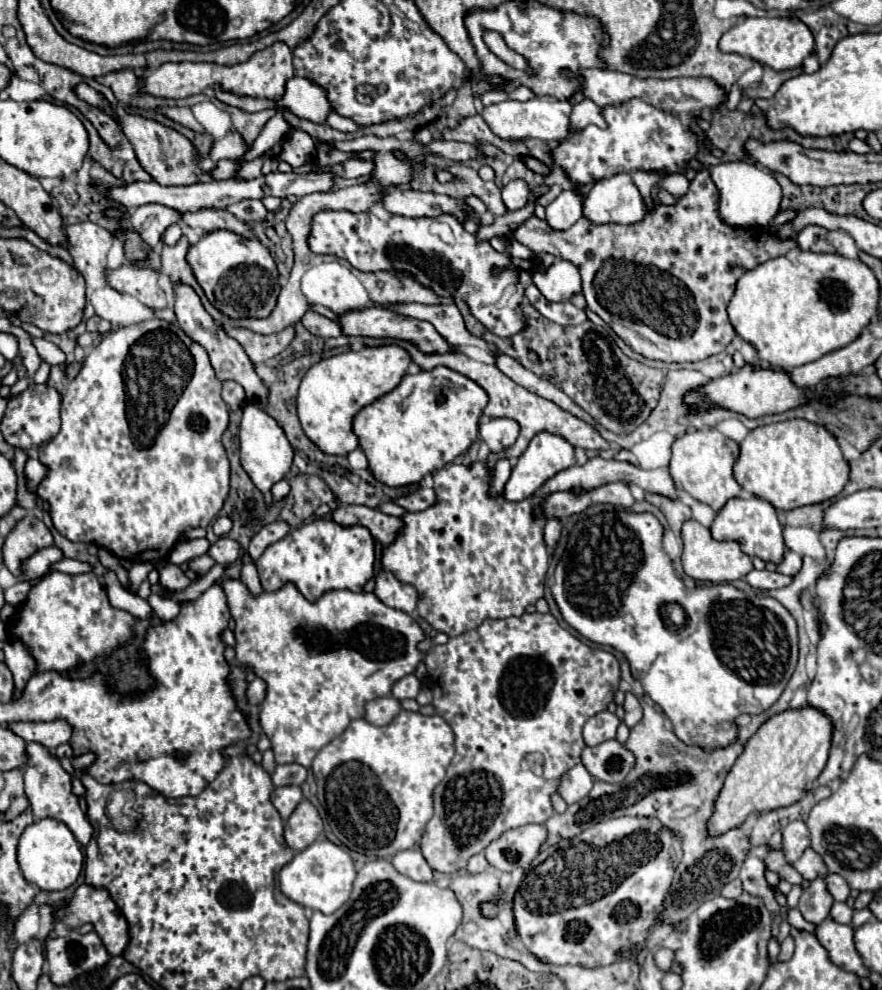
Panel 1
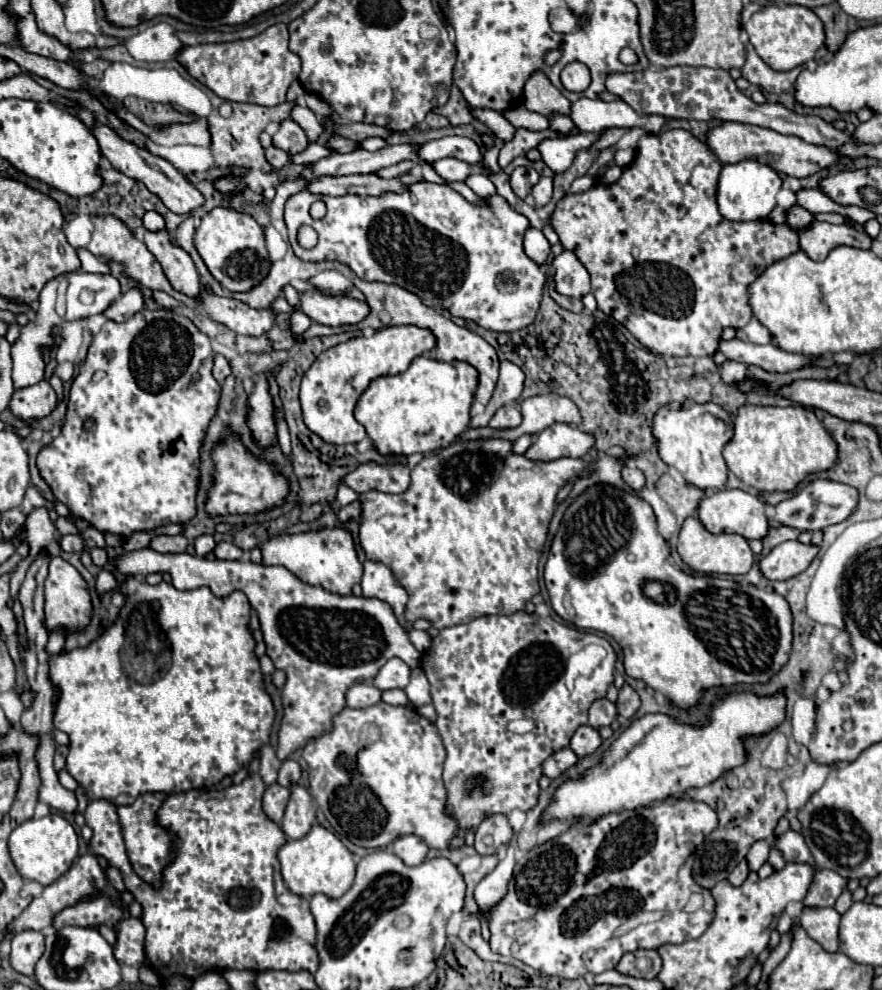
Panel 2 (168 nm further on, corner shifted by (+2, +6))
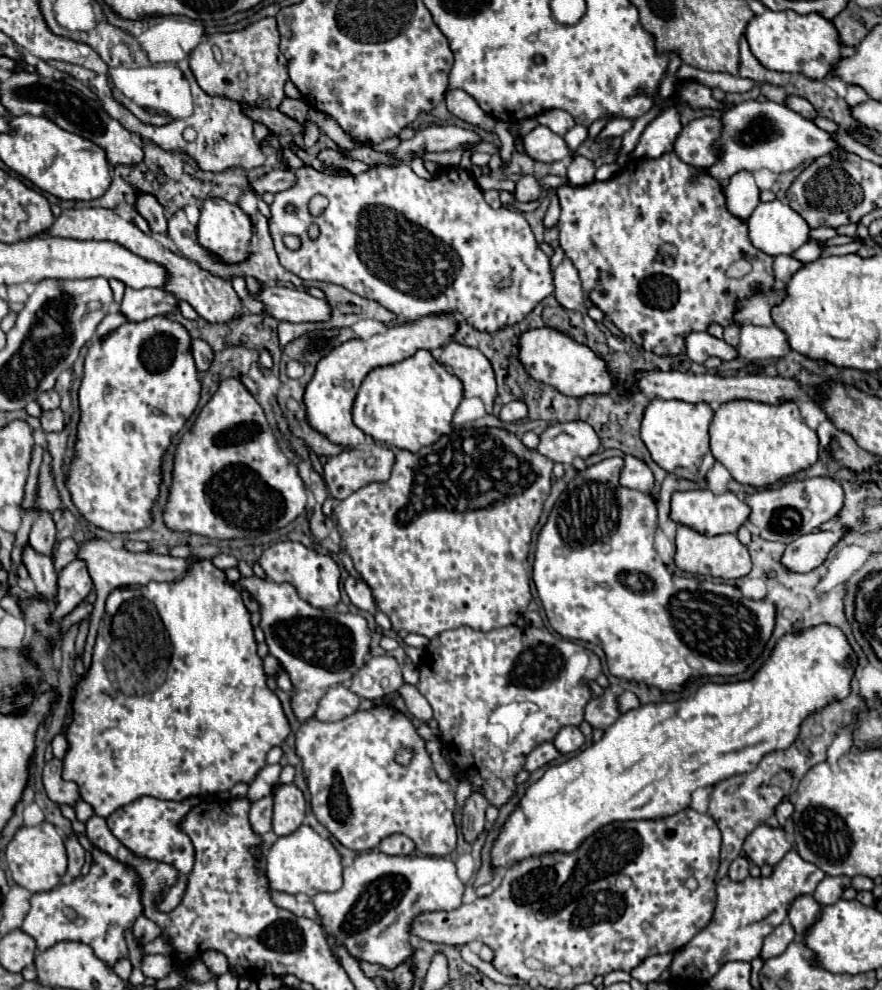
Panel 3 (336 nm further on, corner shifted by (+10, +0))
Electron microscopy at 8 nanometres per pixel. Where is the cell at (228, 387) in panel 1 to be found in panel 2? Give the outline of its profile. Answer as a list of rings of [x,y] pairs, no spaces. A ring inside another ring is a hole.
[[[215,355],[215,367],[213,367],[213,377],[223,383],[231,375],[231,365],[223,355]]]

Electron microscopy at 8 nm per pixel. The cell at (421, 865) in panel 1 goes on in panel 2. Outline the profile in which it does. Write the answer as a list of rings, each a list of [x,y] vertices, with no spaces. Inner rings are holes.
[[[405,835],[399,837],[393,843],[393,853],[405,861],[405,865],[421,865],[421,861],[427,859],[429,847],[417,837],[417,835]]]

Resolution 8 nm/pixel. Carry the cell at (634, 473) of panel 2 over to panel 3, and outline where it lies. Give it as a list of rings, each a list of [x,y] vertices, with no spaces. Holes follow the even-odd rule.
[[[627,455],[625,467],[621,471],[621,485],[629,489],[637,489],[641,493],[651,493],[655,485],[655,477],[653,477],[653,471],[641,459]]]

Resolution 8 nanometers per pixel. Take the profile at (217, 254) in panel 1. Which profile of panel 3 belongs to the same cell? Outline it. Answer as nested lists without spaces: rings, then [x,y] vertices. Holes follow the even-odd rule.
[[[207,199],[201,205],[201,219],[199,219],[199,225],[197,225],[199,243],[207,251],[219,255],[223,261],[239,263],[239,261],[247,259],[247,255],[249,255],[247,245],[251,241],[251,235],[253,235],[251,219],[243,213],[243,209],[239,205],[233,205],[225,199]]]

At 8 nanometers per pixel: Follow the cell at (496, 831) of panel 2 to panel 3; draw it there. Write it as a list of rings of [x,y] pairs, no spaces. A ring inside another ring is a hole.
[[[471,793],[465,801],[461,829],[463,829],[463,835],[469,843],[473,843],[477,839],[477,835],[485,829],[485,809],[487,809],[487,805],[489,803],[481,793]]]

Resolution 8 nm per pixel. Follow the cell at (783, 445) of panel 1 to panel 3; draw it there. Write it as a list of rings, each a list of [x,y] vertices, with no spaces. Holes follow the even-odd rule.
[[[735,399],[721,403],[709,425],[711,453],[721,461],[735,481],[761,487],[811,467],[819,457],[817,433],[807,427],[795,401],[781,405]]]

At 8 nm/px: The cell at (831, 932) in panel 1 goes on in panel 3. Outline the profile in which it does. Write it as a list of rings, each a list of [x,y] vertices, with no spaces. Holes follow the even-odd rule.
[[[813,895],[795,897],[789,907],[789,921],[791,921],[795,933],[803,935],[805,929],[817,921],[819,913],[821,913],[821,905],[813,899]]]

